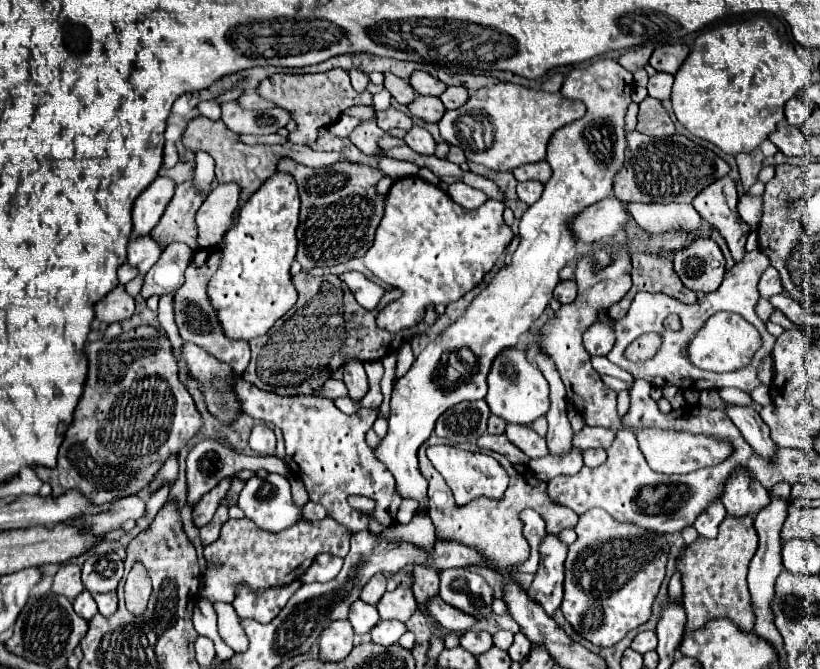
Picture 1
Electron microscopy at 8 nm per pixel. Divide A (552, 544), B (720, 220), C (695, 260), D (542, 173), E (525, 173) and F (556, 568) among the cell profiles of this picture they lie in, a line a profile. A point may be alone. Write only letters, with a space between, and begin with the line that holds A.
A F
B
C
D E

